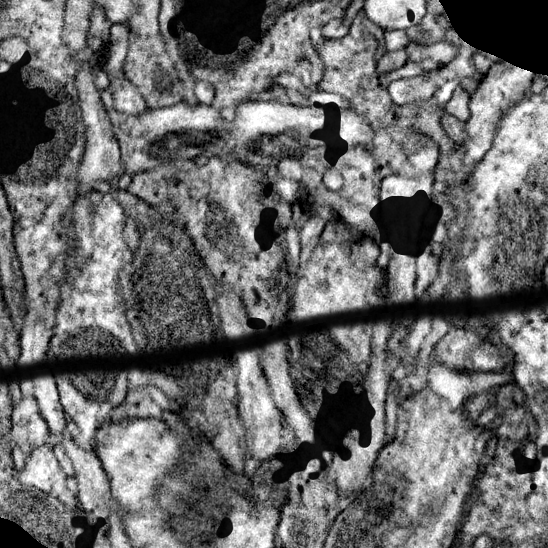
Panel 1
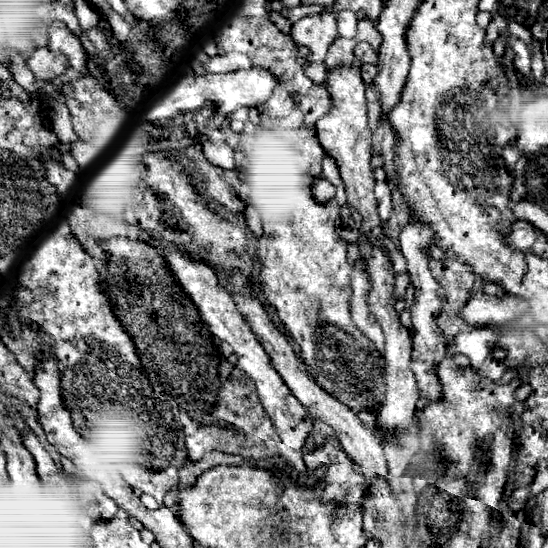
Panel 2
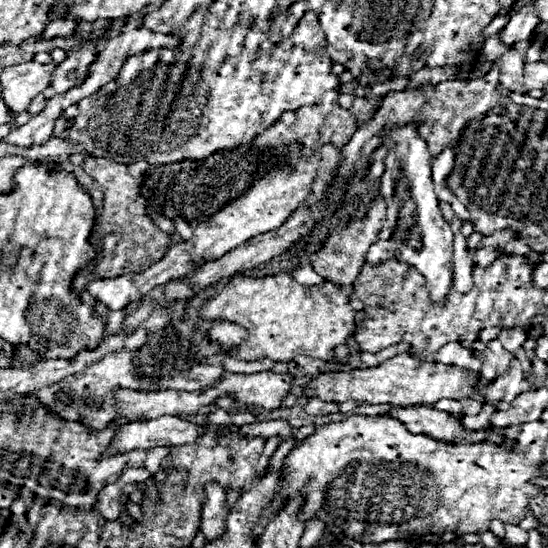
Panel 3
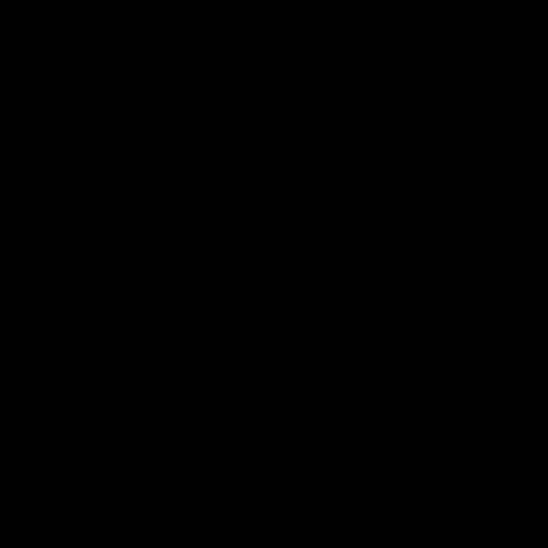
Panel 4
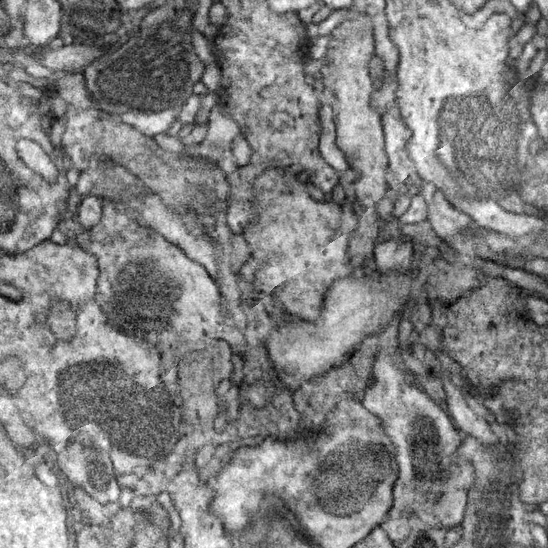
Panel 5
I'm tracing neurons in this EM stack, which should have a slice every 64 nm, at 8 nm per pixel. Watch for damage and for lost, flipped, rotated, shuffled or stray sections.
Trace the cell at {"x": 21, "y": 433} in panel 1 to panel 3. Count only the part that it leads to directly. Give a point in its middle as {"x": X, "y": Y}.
{"x": 72, "y": 71}

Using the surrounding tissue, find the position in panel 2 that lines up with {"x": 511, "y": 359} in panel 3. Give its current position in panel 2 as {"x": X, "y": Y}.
{"x": 309, "y": 12}

